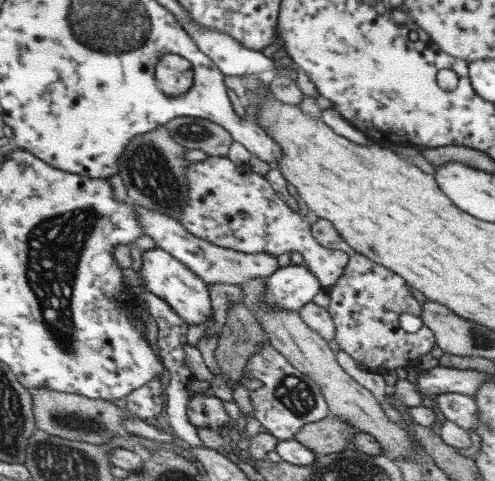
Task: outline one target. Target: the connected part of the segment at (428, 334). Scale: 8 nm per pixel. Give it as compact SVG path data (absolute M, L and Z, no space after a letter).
M318 219L314 223L313 233L326 248L344 251L349 256L344 274L330 288L330 304L327 307L336 323L335 340L340 350L371 370L417 367L422 356L428 354L437 342L432 329L426 325L414 333L400 327L402 314L422 315L423 306L412 295L411 286L399 274L366 258L364 253L349 245L329 220Z

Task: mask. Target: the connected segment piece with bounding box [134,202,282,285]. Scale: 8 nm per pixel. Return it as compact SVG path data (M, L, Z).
M136 202L134 205L137 212L139 212L138 217L141 216L145 234L152 237L158 247L166 249L170 254L178 257L178 260L194 269L194 272L197 272L209 285L213 283L240 285L255 278L271 277L282 268L276 254L268 252L248 254L218 246L209 240L198 238L193 232L187 230L182 221L171 217L169 214L152 210L144 205L138 205Z

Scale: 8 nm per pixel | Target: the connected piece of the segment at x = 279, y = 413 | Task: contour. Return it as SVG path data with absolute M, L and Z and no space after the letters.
M267 341L263 350L255 354L247 370L250 370L253 378L263 382L262 388L251 391L255 418L261 422L265 430L269 430L269 433L282 441L296 439L305 424L322 420L324 416L332 414L328 412L328 402L321 387L310 380L301 369L296 368L289 357L271 342Z

